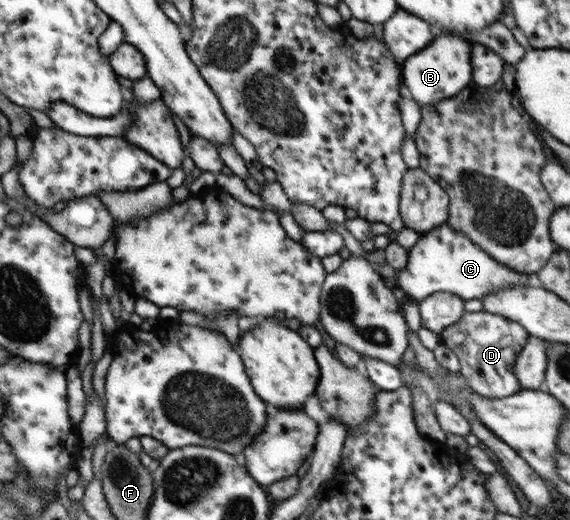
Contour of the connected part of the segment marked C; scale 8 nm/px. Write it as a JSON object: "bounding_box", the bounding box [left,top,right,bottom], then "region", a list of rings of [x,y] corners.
{"bounding_box":[394,222,528,302],"region":[[[448,222],[441,224],[439,227],[433,228],[430,232],[422,234],[418,242],[408,251],[408,264],[398,272],[394,278],[396,284],[407,295],[416,302],[428,299],[430,296],[438,294],[438,292],[448,292],[452,296],[458,296],[460,300],[482,300],[484,295],[488,296],[500,289],[510,289],[510,286],[527,286],[528,273],[516,272],[514,269],[508,268],[495,261],[492,256],[484,252],[476,243],[472,243],[464,233],[455,231]]]}

